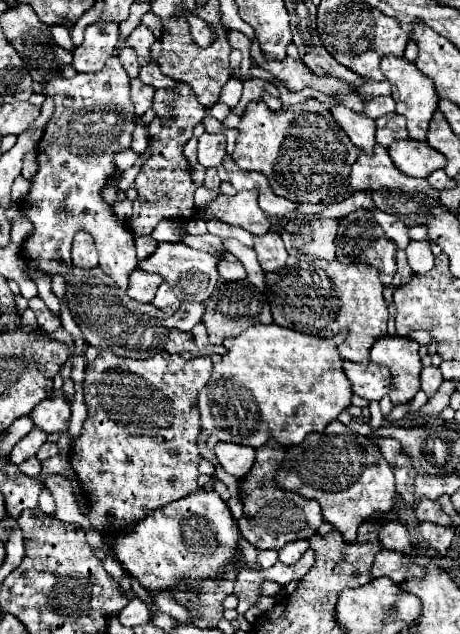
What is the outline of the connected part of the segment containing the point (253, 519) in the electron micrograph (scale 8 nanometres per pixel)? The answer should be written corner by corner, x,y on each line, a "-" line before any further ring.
267,441
265,445
257,447
257,459
253,469
247,473
247,477
241,479
241,491
239,497
245,505
243,517
239,519
239,529
243,537
255,545
257,549
281,549
289,541
309,539
317,533
319,525
323,523
321,505
301,497
295,491
285,491
277,485
275,473
281,467
285,459
287,449
279,445
277,441

